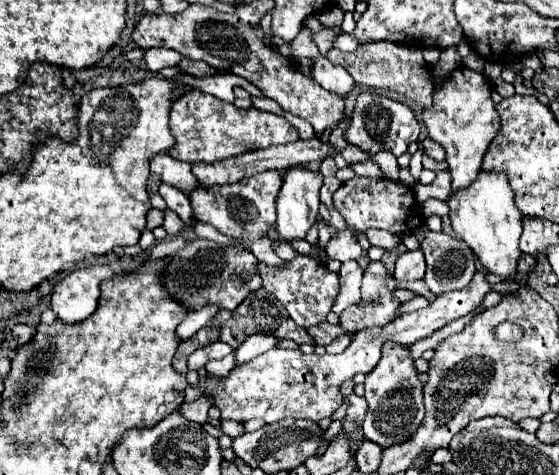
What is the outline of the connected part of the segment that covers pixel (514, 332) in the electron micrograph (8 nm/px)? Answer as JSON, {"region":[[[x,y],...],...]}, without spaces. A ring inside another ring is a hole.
{"region":[[[504,322],[496,328],[496,338],[500,340],[506,340],[506,342],[516,342],[522,338],[522,328],[518,324],[510,324],[510,322]]]}

